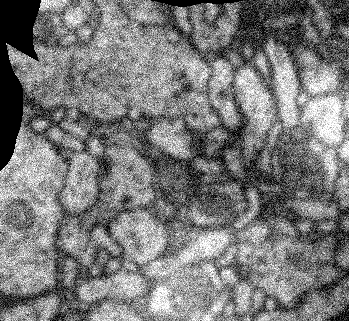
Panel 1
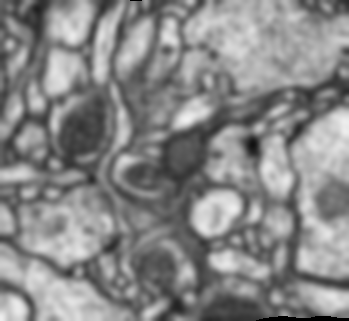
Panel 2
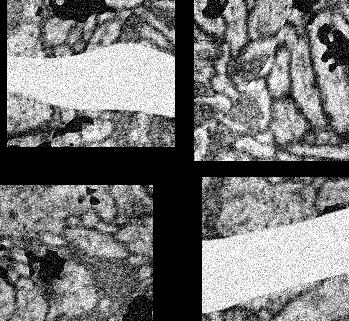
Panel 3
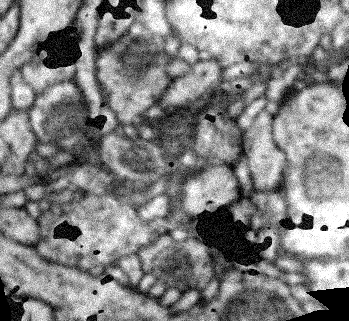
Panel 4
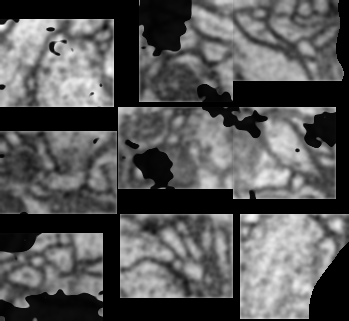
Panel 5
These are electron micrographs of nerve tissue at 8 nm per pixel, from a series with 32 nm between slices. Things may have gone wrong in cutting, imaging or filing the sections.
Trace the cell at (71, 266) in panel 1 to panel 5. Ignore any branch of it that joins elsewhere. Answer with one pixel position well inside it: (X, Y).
(25, 277)

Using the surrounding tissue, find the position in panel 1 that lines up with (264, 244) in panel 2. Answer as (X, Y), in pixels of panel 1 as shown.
(87, 265)

